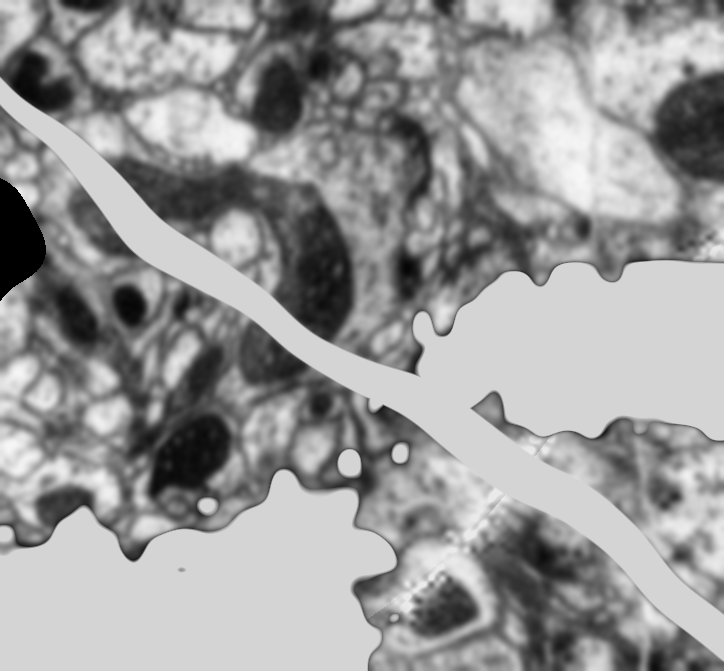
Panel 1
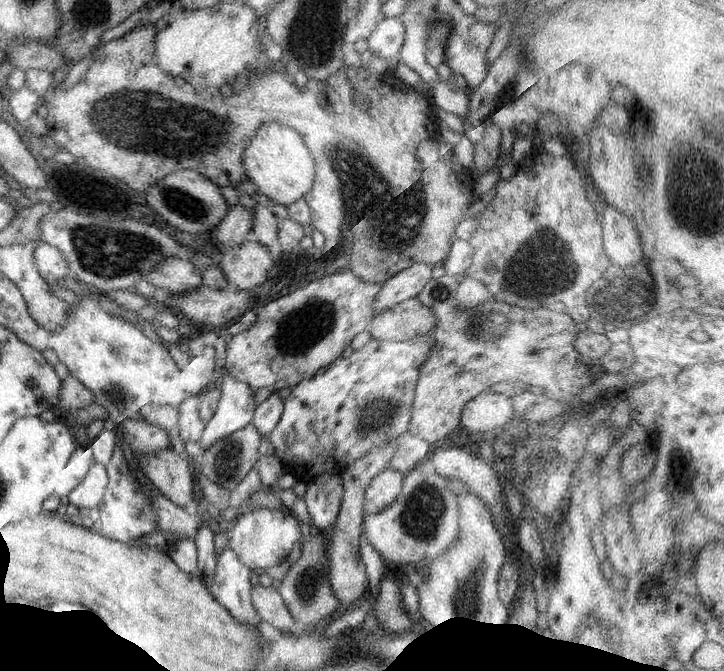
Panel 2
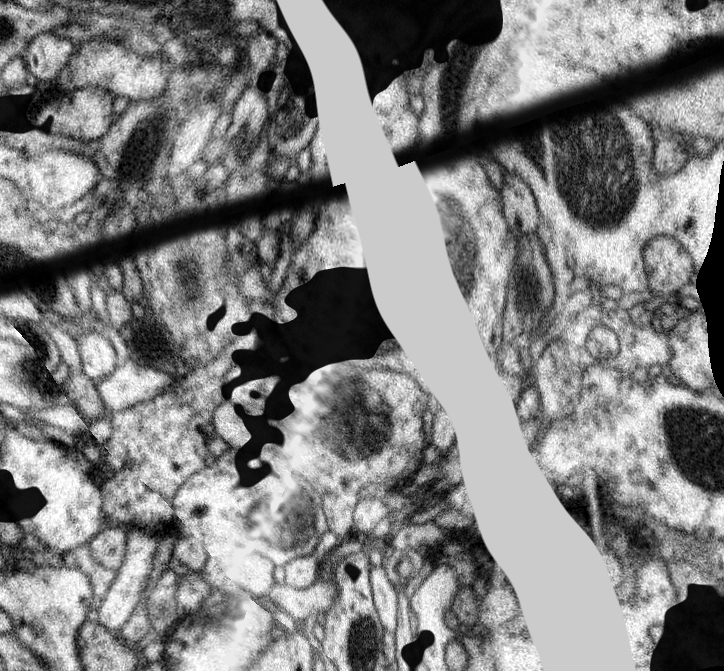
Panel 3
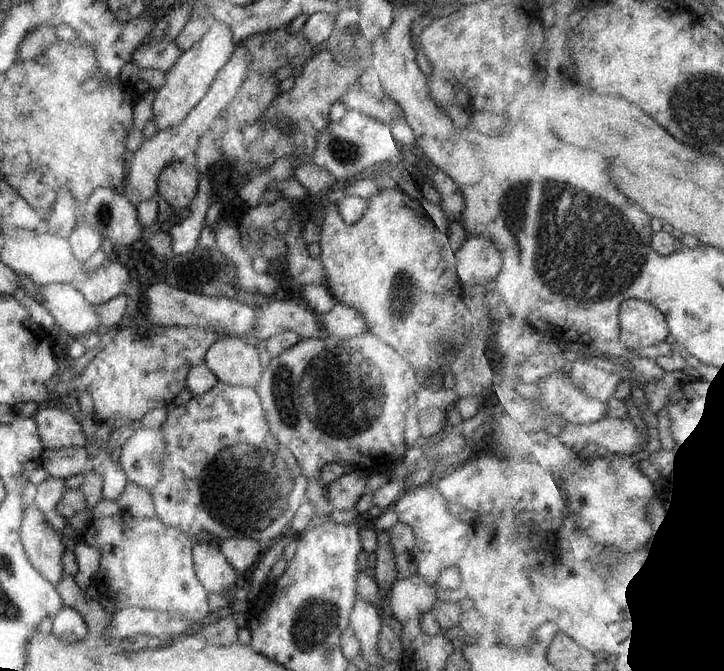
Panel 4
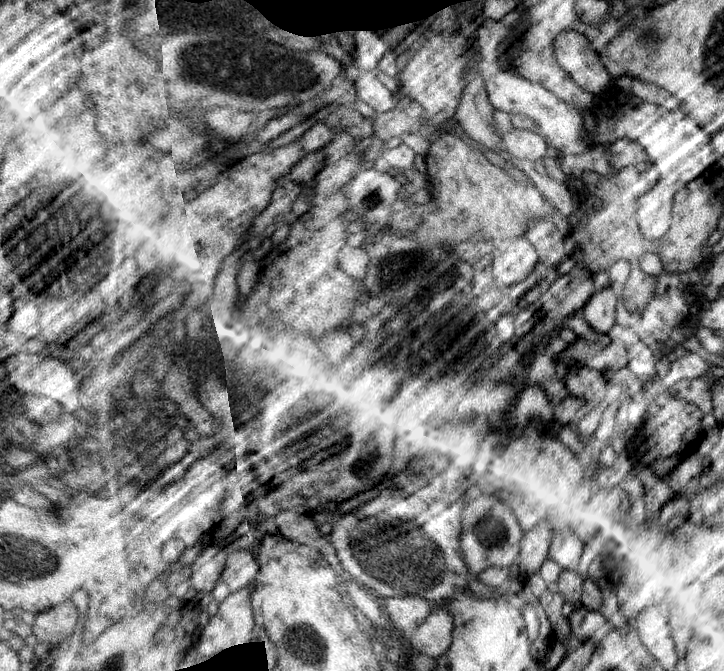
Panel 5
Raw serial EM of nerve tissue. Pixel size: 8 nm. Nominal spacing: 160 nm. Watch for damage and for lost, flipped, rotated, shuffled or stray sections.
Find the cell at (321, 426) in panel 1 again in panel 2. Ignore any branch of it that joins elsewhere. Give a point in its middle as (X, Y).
(404, 320)

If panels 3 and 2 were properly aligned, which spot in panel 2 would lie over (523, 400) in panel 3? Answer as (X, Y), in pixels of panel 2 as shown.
(607, 356)

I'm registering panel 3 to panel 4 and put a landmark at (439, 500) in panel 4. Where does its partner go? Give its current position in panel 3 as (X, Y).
(442, 508)

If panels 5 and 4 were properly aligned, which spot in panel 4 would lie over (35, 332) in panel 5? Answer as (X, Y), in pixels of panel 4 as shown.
(591, 337)

